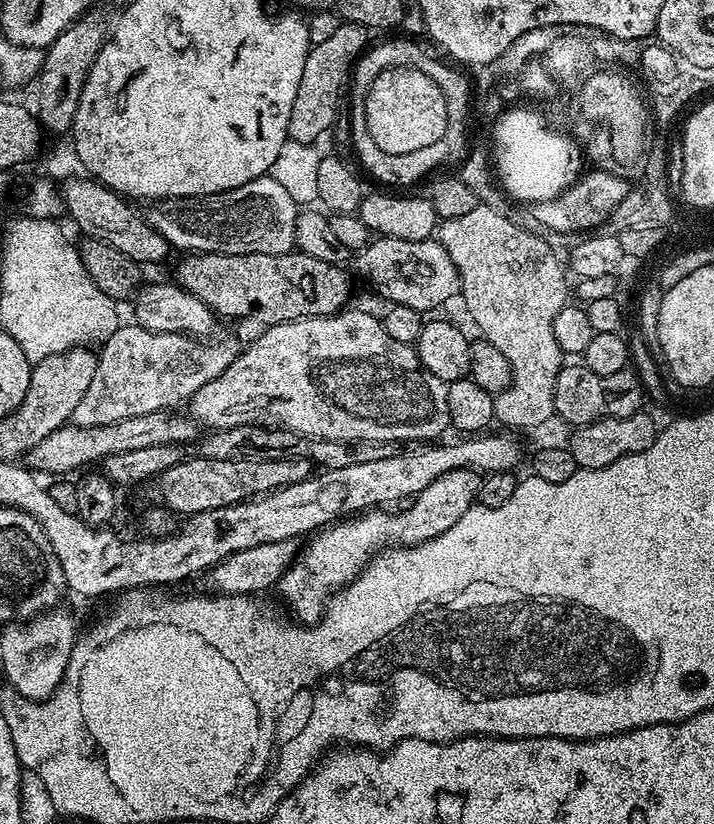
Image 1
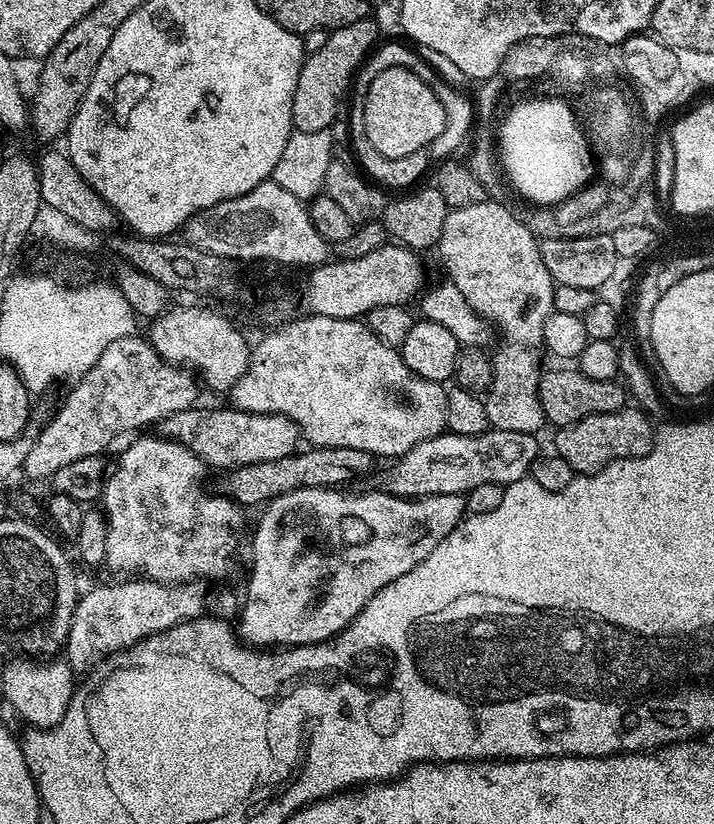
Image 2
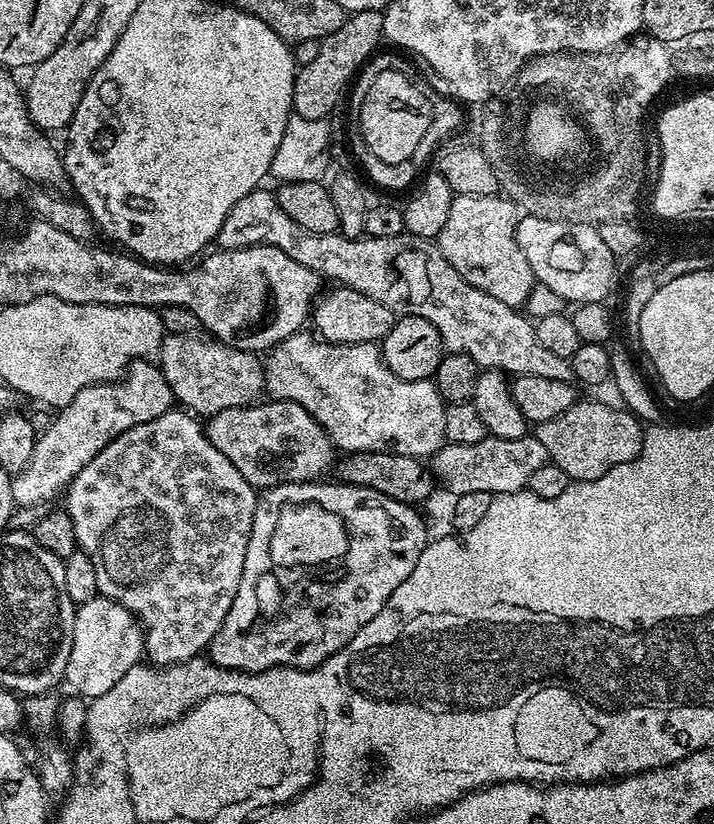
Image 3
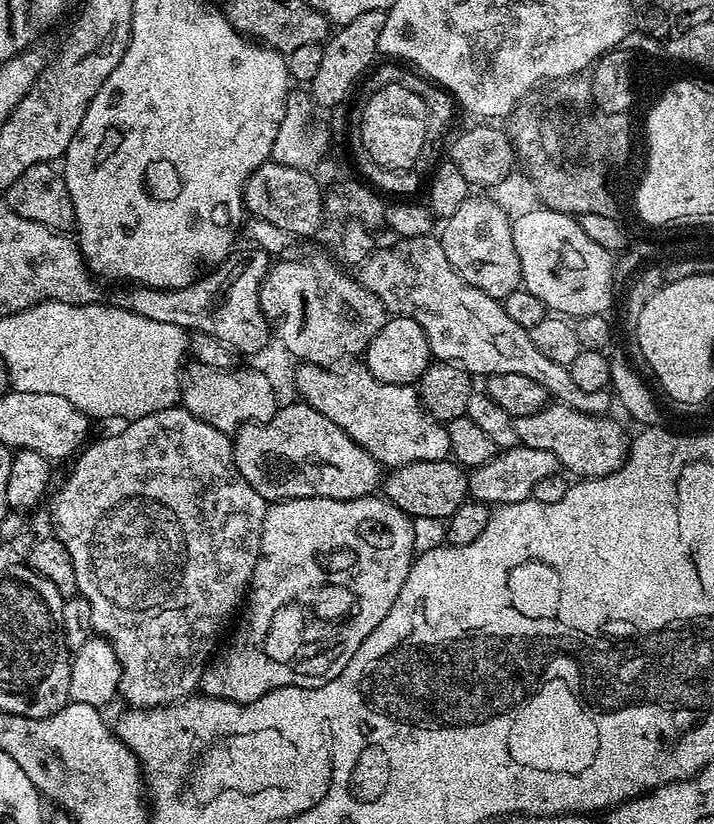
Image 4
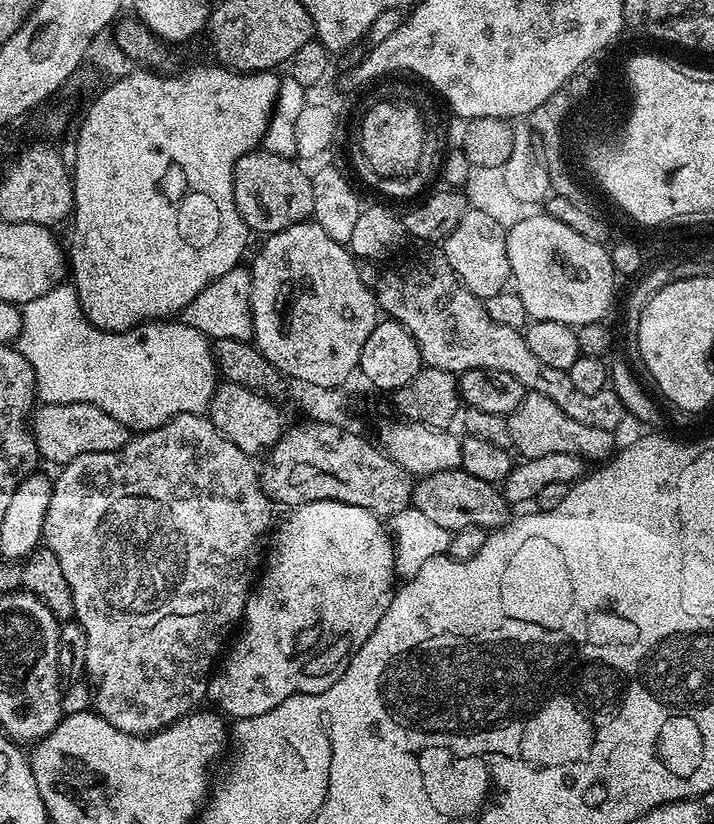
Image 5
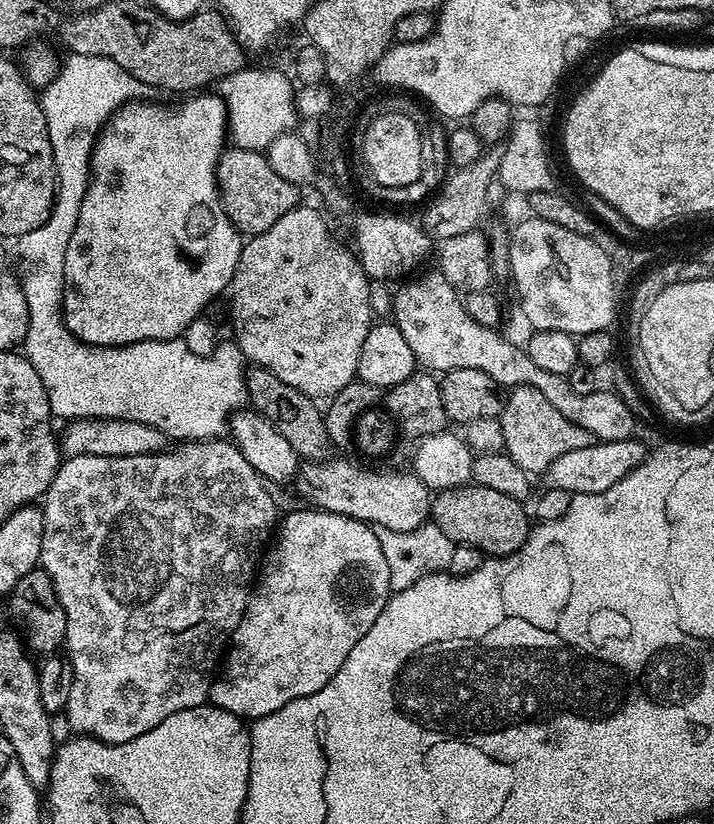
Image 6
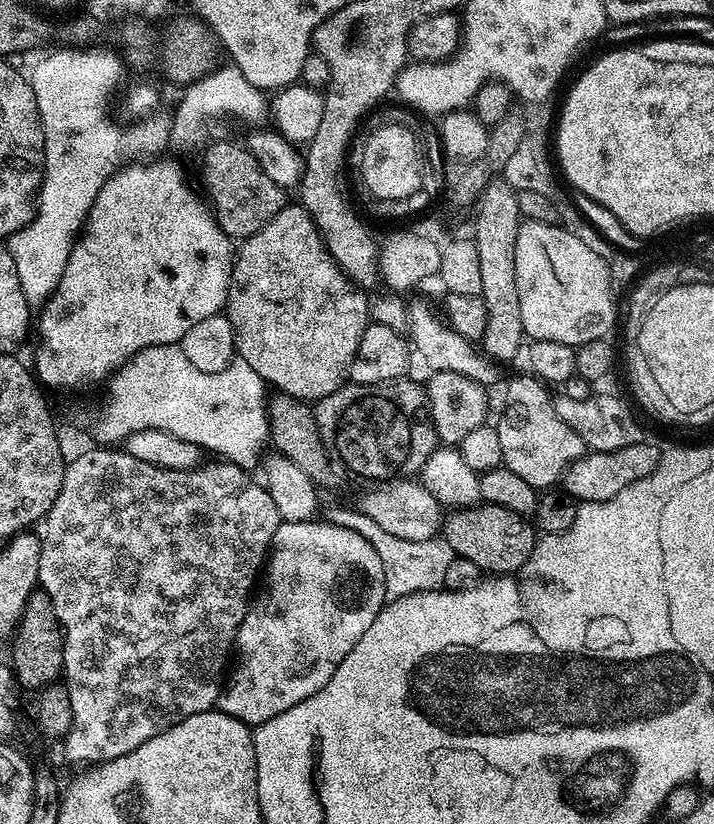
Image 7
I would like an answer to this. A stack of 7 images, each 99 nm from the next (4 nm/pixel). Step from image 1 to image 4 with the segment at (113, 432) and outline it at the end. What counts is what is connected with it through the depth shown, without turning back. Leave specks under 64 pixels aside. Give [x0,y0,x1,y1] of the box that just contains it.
[232,402,382,502]

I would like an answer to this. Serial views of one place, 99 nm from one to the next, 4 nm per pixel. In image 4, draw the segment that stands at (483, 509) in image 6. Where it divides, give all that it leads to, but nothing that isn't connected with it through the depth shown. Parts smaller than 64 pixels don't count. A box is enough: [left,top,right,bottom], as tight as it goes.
[382,458,469,521]

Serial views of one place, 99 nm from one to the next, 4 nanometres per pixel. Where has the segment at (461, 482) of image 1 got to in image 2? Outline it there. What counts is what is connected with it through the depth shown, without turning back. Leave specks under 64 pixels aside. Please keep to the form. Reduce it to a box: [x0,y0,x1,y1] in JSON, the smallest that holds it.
[238,488,466,649]

